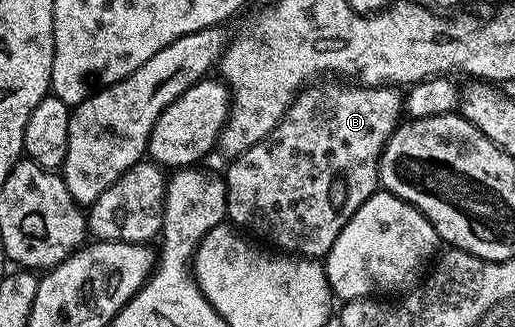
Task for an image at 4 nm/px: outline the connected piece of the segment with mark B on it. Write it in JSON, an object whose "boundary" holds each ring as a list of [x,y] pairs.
{"boundary":[[[321,79],[316,83],[306,84],[305,88],[298,93],[296,99],[289,104],[288,111],[285,112],[283,119],[275,127],[275,131],[271,131],[262,141],[255,143],[255,147],[251,147],[243,155],[232,158],[228,162],[229,170],[224,170],[223,173],[225,190],[227,191],[227,207],[225,212],[228,220],[234,226],[240,227],[250,234],[258,233],[259,236],[266,237],[270,241],[266,241],[270,246],[276,247],[286,254],[300,255],[310,259],[324,258],[331,251],[332,244],[338,239],[339,233],[343,231],[343,227],[347,226],[348,221],[359,211],[359,207],[363,206],[363,203],[366,203],[370,196],[378,192],[377,162],[380,161],[381,153],[385,150],[385,144],[389,142],[389,136],[396,131],[402,117],[403,93],[400,88],[388,85],[346,83],[341,79]]]}

